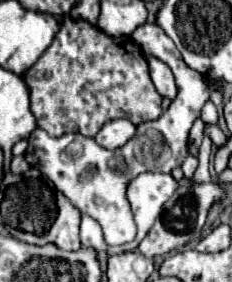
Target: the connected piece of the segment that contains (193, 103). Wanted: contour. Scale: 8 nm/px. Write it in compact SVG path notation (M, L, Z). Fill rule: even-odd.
M143 24L131 38L151 56L163 60L175 74L177 80L177 98L165 110L165 114L155 122L141 122L137 126L137 134L119 150L115 156L99 146L93 138L79 136L79 134L63 134L59 138L49 136L45 130L35 128L29 136L29 148L25 158L31 166L39 168L59 192L63 192L81 214L93 216L105 234L105 242L109 246L121 246L135 238L135 222L125 200L125 188L131 178L143 172L171 172L173 168L181 166L187 156L187 136L193 120L201 114L203 104L209 100L209 86L205 78L191 70L179 50L175 48L173 40L159 28L157 24Z

